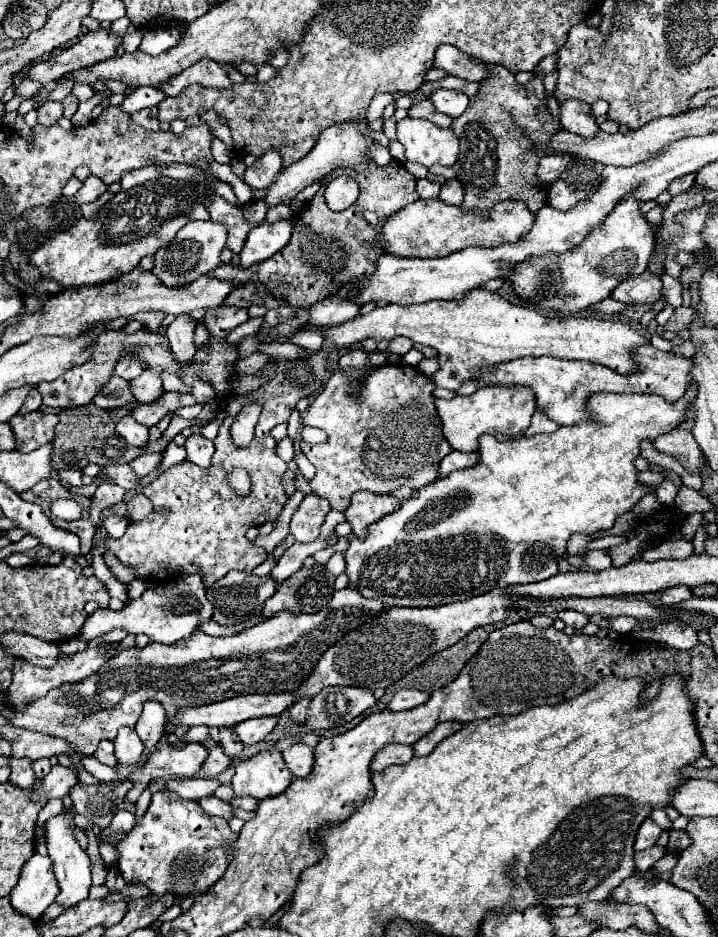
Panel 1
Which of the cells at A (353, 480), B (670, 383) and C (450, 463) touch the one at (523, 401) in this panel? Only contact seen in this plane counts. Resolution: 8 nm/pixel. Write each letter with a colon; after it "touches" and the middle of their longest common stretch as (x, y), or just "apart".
A: touches (441, 425)
B: touches (515, 386)
C: touches (463, 451)

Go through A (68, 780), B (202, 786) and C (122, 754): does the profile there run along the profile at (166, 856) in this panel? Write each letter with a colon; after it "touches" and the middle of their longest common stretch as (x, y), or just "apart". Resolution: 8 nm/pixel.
A: apart
B: touches (178, 795)
C: apart

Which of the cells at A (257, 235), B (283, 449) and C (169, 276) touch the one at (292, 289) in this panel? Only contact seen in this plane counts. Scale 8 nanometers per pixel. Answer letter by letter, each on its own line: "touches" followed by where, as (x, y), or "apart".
A: touches (273, 254)
B: apart
C: touches (215, 268)

